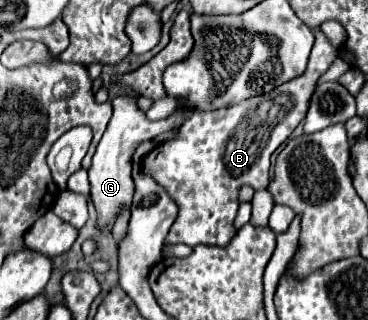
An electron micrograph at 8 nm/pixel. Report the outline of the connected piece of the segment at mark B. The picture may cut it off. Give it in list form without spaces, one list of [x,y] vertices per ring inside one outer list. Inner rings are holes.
[[[314,27],[314,47],[306,71],[276,87],[266,95],[246,99],[228,109],[192,113],[178,129],[178,135],[156,145],[142,161],[142,167],[172,195],[178,203],[178,219],[170,227],[166,243],[228,245],[236,235],[234,219],[238,213],[238,191],[250,185],[254,191],[268,189],[270,157],[292,135],[296,125],[308,113],[308,101],[318,79],[336,59],[336,49],[328,37]]]

